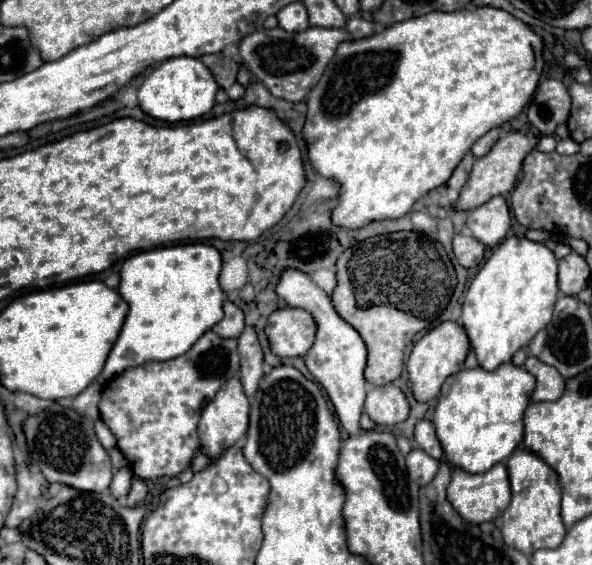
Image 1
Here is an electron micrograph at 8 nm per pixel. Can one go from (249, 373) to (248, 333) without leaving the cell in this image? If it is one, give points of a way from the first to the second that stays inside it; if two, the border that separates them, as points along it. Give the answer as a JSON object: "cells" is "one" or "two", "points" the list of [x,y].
{"cells":"one","points":[[244,358]]}

